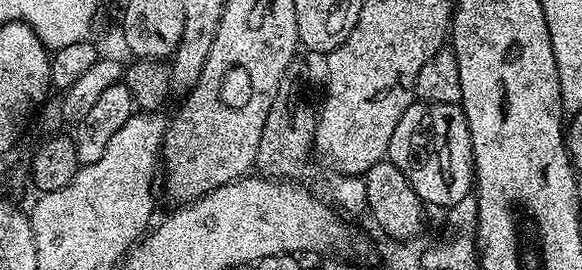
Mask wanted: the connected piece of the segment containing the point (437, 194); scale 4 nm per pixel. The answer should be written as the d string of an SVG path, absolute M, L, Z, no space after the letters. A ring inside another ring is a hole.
M413 102L406 112L402 112L402 120L398 120L394 136L390 136L387 161L393 162L402 176L410 180L414 192L418 192L429 207L451 208L458 204L474 186L472 141L462 107L459 104Z

